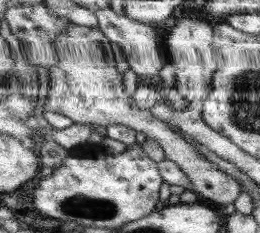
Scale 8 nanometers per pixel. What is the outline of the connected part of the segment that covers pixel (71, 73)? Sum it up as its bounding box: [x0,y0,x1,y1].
[45,24,243,204]

